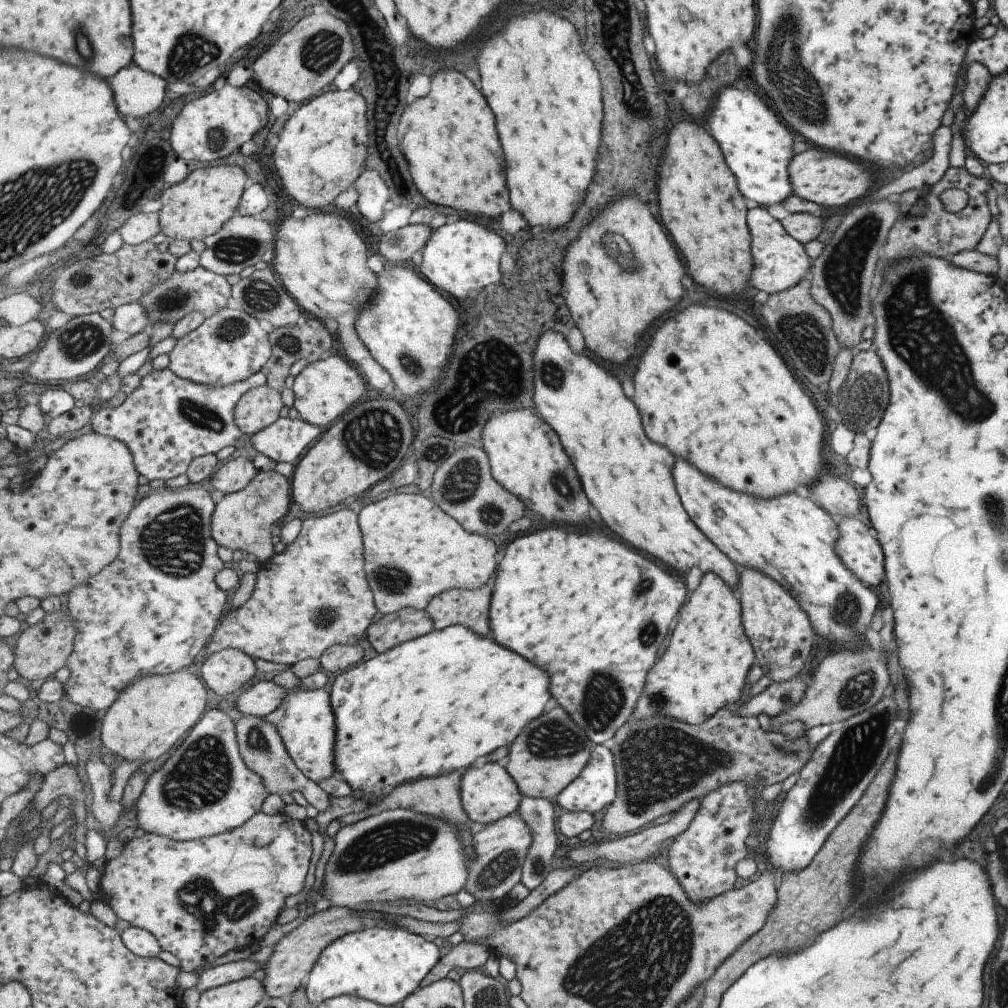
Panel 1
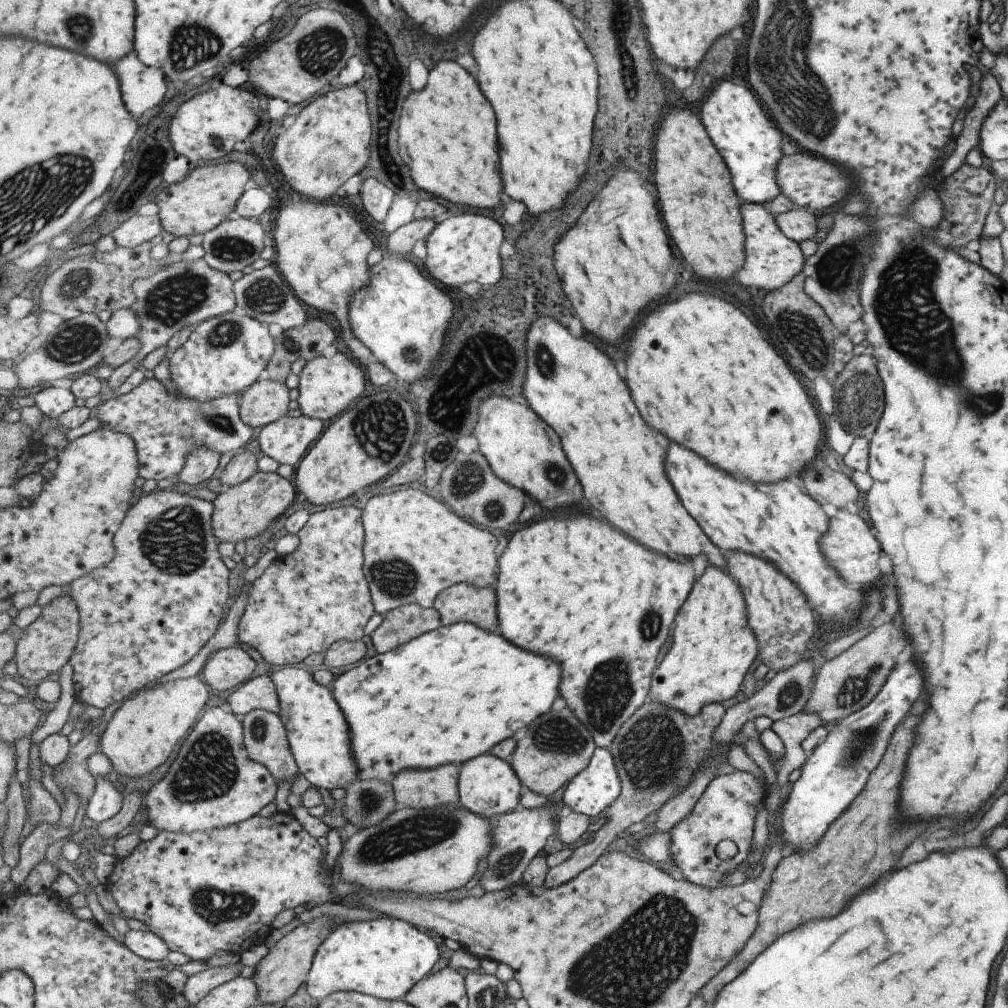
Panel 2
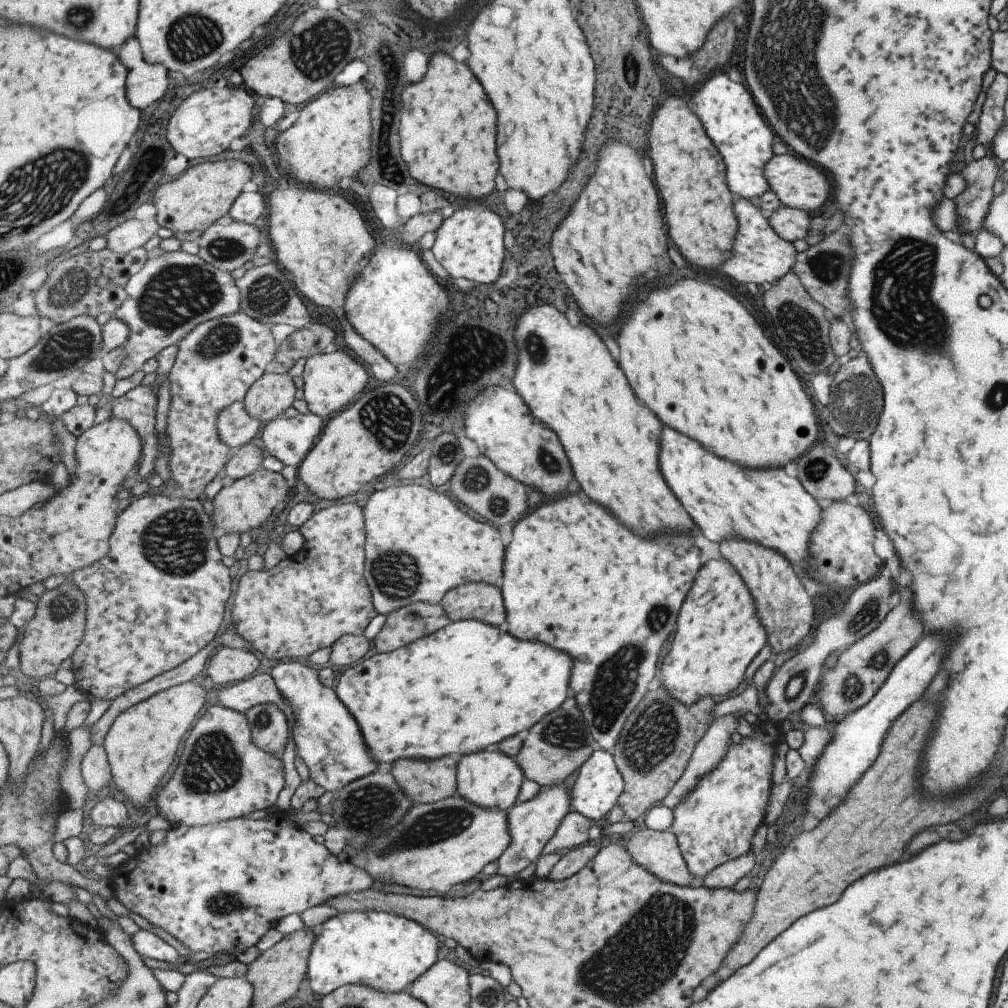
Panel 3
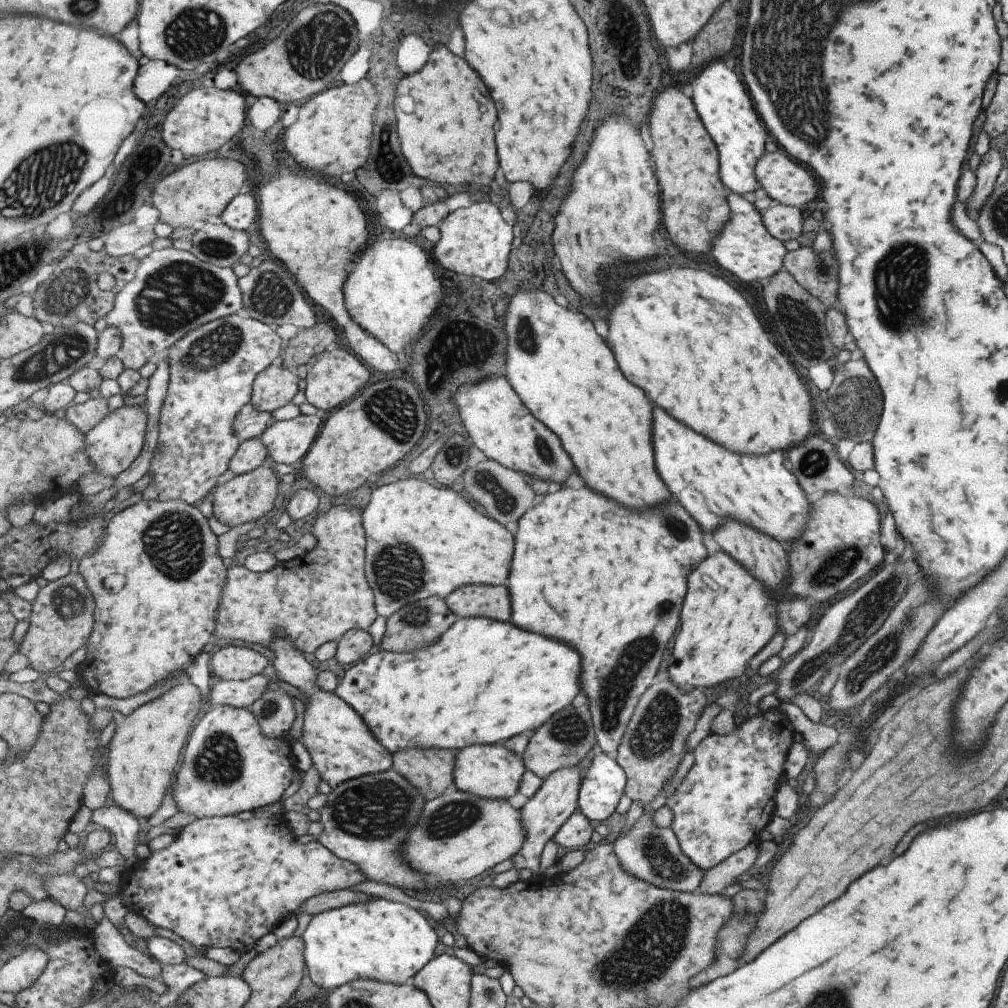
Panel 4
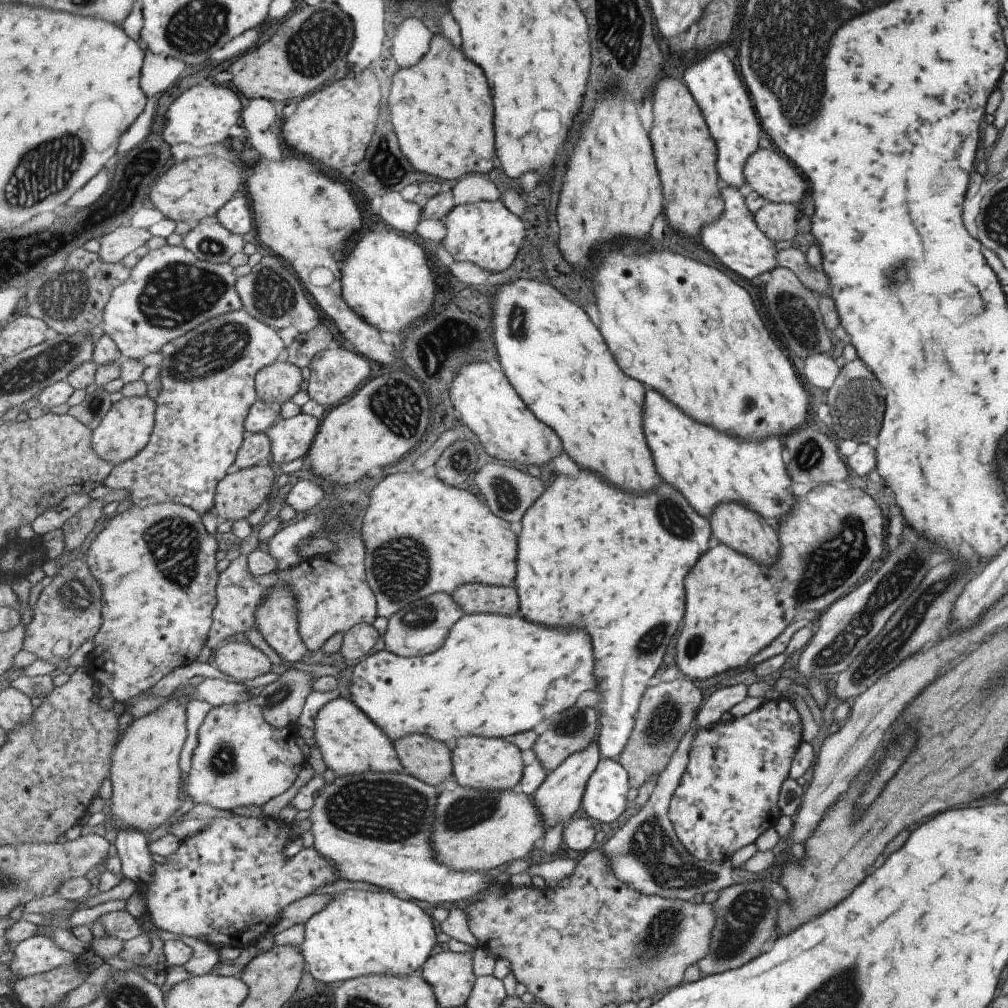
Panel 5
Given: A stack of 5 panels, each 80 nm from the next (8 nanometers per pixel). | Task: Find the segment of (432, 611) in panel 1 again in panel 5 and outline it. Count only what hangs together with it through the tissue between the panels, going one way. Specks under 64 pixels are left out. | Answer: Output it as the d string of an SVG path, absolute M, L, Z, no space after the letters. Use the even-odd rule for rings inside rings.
M471 583L453 593L465 615L493 613L512 617L519 612L519 594L515 588Z

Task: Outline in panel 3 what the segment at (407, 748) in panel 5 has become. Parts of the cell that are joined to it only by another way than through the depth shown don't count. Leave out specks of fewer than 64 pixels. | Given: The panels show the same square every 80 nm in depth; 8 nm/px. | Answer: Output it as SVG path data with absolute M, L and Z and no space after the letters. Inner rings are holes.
M456 756L434 761L401 759L392 765L396 781L413 805L436 803L458 795L458 763Z

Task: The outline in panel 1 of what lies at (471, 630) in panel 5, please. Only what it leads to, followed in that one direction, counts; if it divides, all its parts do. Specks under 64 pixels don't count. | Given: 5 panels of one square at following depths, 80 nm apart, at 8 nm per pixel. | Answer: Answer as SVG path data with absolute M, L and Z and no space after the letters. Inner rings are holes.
M453 625L444 629L435 629L425 636L407 641L406 643L390 648L387 652L379 653L377 656L355 665L351 669L341 673L331 685L331 696L333 708L335 708L336 724L339 725L339 739L336 740L336 777L348 784L352 792L363 791L367 795L375 797L389 796L402 784L437 777L447 773L464 772L482 761L487 755L491 755L499 746L511 746L513 740L523 732L523 728L535 720L537 716L545 713L545 706L551 698L549 692L549 676L541 667L537 668L533 662L524 656L519 656L511 649L503 648L495 639L482 637L473 632L465 625Z

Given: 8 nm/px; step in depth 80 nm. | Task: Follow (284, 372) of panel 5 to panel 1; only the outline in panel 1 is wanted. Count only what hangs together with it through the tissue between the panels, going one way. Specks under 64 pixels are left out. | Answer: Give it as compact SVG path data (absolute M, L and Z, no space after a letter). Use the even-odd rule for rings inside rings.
M268 384L254 385L238 398L235 408L237 426L250 436L277 422L283 410L281 392Z

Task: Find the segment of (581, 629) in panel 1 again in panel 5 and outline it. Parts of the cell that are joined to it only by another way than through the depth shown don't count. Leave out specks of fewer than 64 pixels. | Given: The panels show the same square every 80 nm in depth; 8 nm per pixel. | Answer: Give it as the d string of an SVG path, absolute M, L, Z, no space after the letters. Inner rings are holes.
M583 470L579 478L571 476L561 476L555 480L555 484L545 489L541 498L525 513L523 522L523 532L521 532L521 552L519 556L519 572L517 572L517 592L521 592L521 612L527 616L527 620L533 620L537 624L545 624L551 628L589 628L593 632L593 648L595 649L595 674L599 680L598 689L600 689L601 701L596 706L600 718L600 735L598 744L601 756L618 760L623 754L625 747L628 746L628 740L631 739L633 729L636 726L636 716L639 712L639 704L644 698L645 691L649 688L651 678L657 674L657 670L663 664L663 656L673 640L673 636L679 632L681 618L684 618L683 604L683 578L685 574L693 568L697 559L709 549L709 537L711 533L711 522L702 517L685 500L681 491L677 492L669 484L661 484L657 492L645 494L645 496L633 496L627 492L621 492L613 488L611 484L603 482L599 476L595 476L589 470Z

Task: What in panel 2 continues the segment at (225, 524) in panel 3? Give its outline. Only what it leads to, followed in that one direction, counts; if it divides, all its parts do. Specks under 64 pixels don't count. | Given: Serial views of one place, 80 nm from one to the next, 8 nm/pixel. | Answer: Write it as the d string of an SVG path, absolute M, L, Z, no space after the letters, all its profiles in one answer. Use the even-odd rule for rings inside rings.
M277 471L268 473L259 472L247 482L236 487L229 487L225 492L218 494L214 500L215 508L212 514L212 527L215 536L220 542L247 542L253 539L264 540L269 531L269 524L277 520L287 508L295 502L295 483L289 482Z

